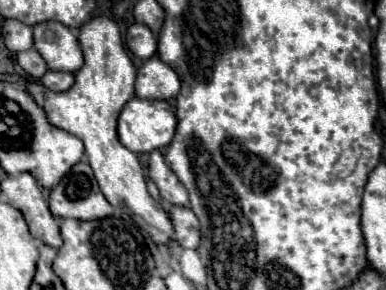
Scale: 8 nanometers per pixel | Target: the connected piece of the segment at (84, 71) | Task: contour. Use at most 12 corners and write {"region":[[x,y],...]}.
{"region":[[107,17],[81,27],[71,89],[27,91],[83,141],[105,199],[155,245],[175,235],[117,137],[135,65]]}

